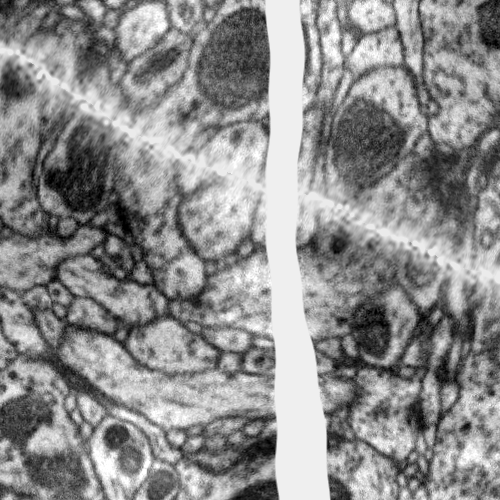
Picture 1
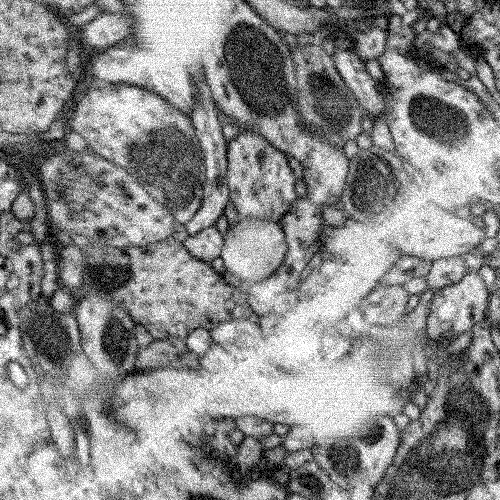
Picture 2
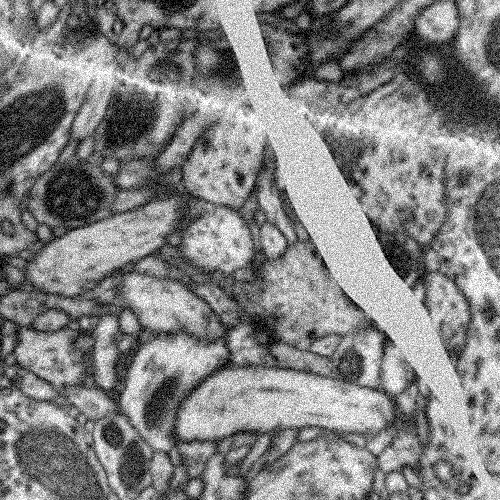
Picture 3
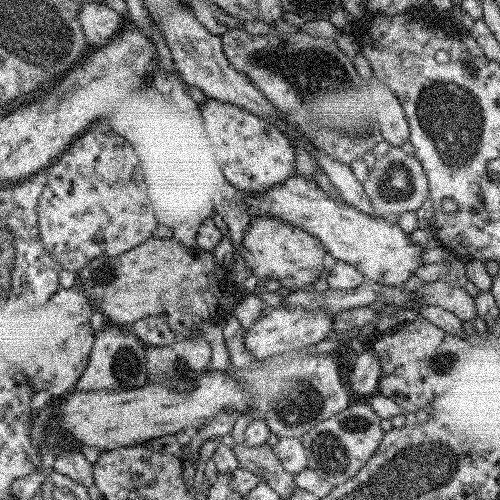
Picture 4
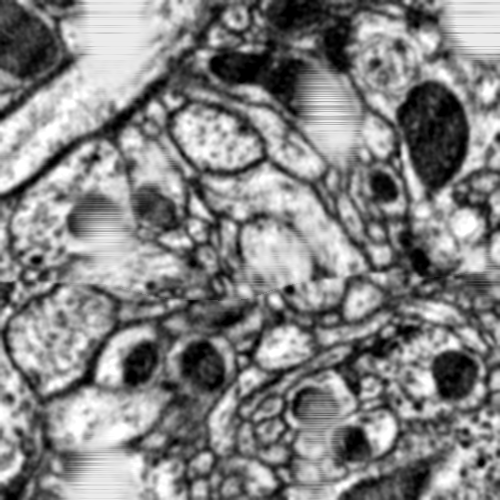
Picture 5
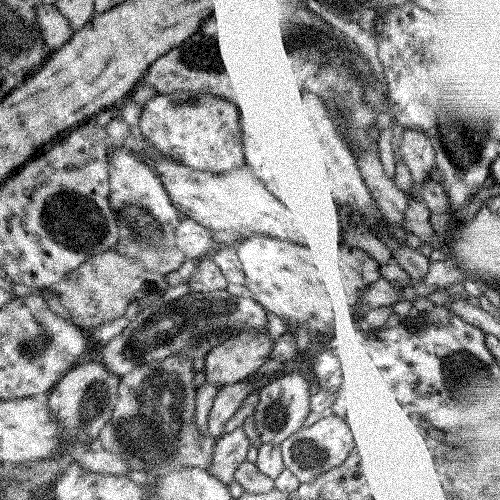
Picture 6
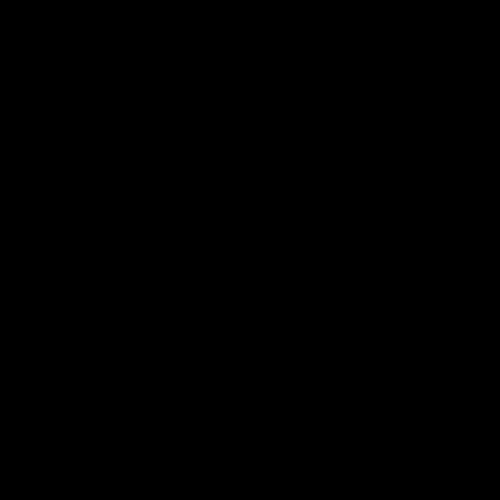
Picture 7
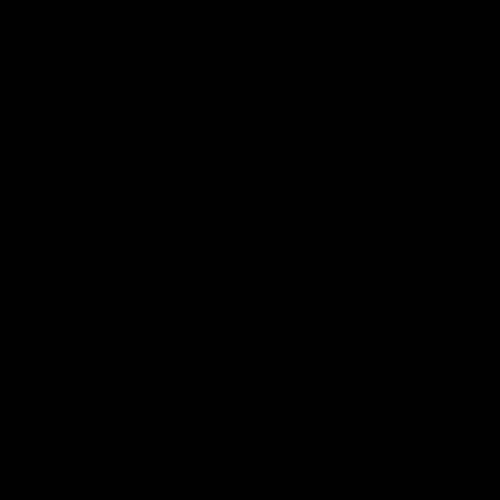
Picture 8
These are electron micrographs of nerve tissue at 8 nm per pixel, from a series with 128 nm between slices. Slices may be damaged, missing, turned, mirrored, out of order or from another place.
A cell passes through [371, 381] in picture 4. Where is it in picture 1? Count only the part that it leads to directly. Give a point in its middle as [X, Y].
[84, 313]

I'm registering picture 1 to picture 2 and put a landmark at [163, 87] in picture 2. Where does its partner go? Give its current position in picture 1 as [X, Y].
[357, 81]

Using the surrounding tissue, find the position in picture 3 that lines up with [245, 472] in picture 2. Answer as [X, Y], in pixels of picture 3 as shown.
[210, 496]

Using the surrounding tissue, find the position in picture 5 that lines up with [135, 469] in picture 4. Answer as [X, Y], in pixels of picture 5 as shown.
[149, 465]

